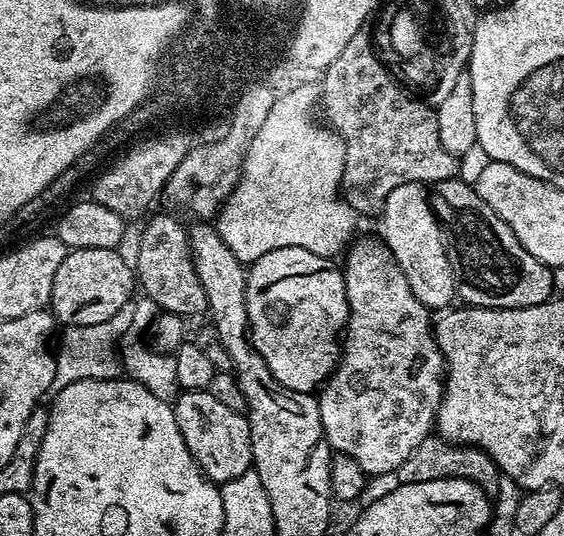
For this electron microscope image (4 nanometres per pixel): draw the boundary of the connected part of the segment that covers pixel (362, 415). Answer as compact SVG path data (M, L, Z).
M375 237L375 239L357 239L355 238L349 244L344 255L344 260L346 259L346 263L344 262L346 296L348 297L350 315L346 318L344 338L340 343L340 358L337 365L334 366L334 372L331 373L329 379L322 384L317 392L316 398L320 409L320 421L331 452L352 457L359 462L360 467L366 471L367 476L374 477L374 475L386 475L389 471L390 474L397 472L399 465L416 450L420 445L420 441L424 441L431 434L438 418L438 407L442 404L444 360L442 352L438 350L438 343L434 340L432 312L429 307L424 306L420 301L416 301L416 297L408 285L408 277L404 277L400 265L392 257L392 253L386 247L385 242L378 237Z

